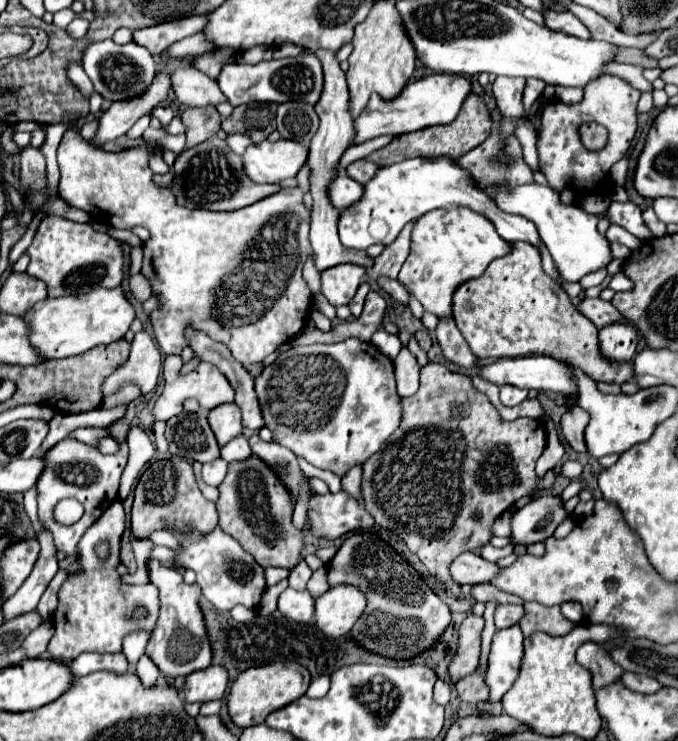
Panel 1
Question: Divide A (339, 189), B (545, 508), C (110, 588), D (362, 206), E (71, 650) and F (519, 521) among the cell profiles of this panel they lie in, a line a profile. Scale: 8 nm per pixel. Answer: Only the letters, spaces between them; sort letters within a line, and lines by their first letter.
A
B F
C E
D

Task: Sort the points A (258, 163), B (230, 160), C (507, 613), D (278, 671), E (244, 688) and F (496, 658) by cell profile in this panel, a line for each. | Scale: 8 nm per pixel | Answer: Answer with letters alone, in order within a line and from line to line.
A
B
C
D E
F

